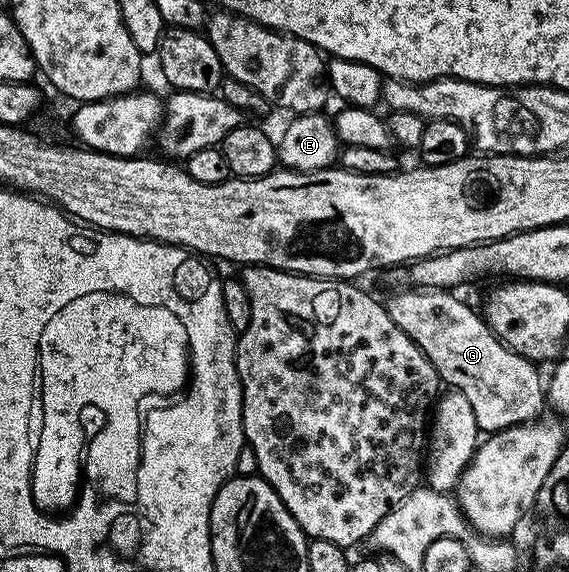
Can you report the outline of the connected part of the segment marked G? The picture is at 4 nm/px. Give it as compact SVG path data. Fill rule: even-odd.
M403 288L385 305L393 324L421 348L421 352L433 364L440 379L447 382L452 391L458 392L469 400L469 408L473 408L473 416L477 420L480 431L494 432L510 426L521 426L525 422L536 421L545 410L545 382L539 379L540 367L536 363L522 358L513 352L487 327L486 321L478 309L466 306L454 293L445 290L420 290Z

